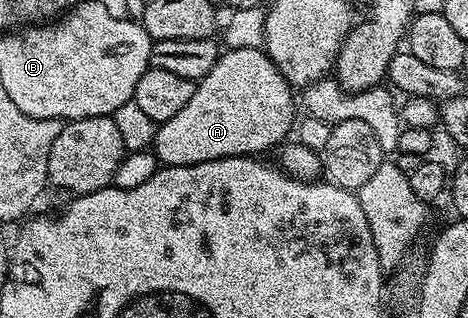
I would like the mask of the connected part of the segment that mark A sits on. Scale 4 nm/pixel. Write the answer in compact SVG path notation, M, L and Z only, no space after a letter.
M231 48L222 51L215 66L211 66L211 70L203 79L196 81L196 86L195 94L191 94L187 106L183 106L183 110L179 110L175 118L160 124L154 134L151 148L162 165L174 168L195 166L199 162L211 162L232 156L256 157L258 154L265 154L261 152L267 151L268 148L276 149L286 139L284 136L294 131L294 89L287 82L287 78L283 78L272 58L262 49Z

